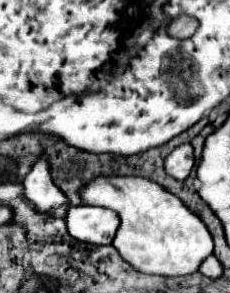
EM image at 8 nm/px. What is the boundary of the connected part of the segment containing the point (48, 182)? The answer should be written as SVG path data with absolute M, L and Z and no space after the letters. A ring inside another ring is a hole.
M40 156L34 162L32 172L24 178L24 194L30 204L40 212L48 212L56 206L66 204L66 196L62 196L60 188L52 182L50 164L46 156Z

